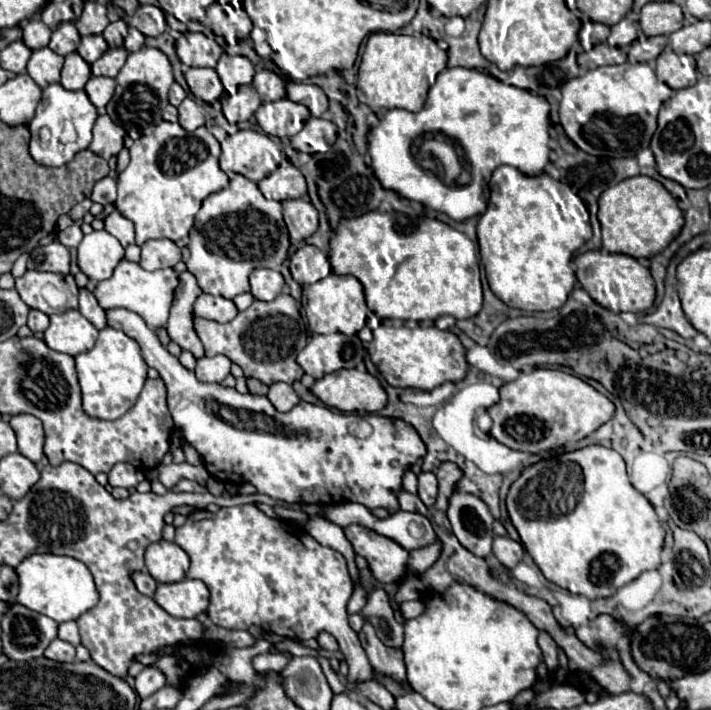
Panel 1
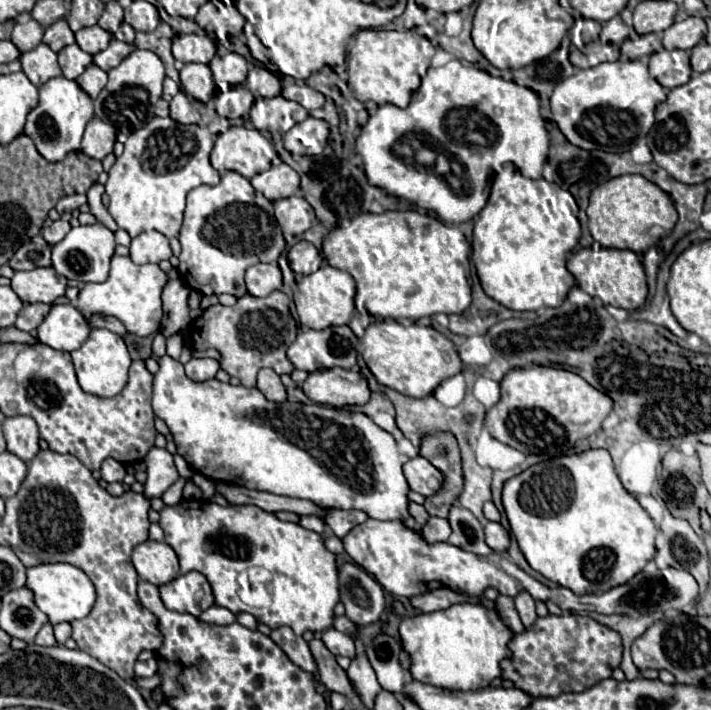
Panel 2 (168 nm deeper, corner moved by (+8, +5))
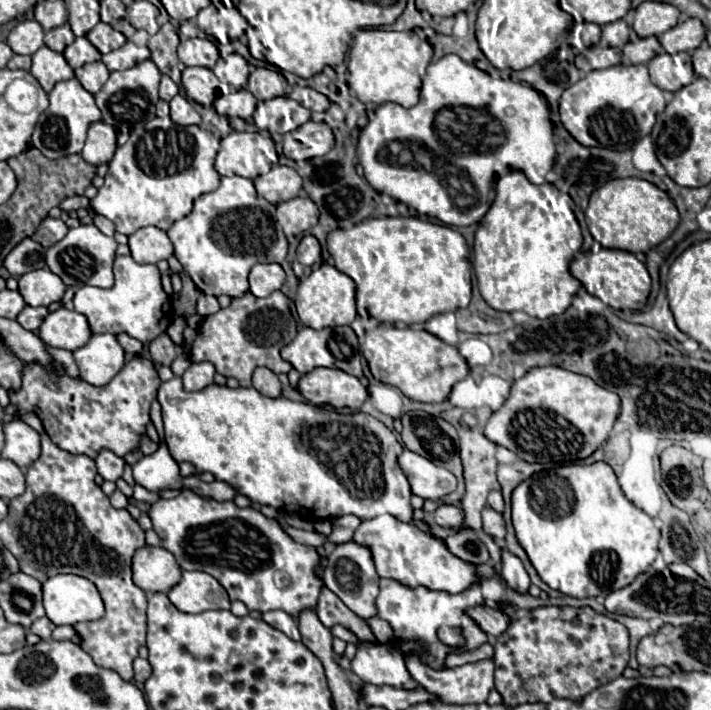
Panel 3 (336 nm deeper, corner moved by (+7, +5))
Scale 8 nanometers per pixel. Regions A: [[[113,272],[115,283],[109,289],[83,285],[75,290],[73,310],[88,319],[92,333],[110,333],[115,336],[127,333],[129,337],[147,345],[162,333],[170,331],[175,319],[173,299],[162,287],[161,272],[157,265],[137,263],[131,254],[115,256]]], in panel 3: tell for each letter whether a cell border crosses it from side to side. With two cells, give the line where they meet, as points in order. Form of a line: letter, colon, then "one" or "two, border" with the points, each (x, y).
A: one

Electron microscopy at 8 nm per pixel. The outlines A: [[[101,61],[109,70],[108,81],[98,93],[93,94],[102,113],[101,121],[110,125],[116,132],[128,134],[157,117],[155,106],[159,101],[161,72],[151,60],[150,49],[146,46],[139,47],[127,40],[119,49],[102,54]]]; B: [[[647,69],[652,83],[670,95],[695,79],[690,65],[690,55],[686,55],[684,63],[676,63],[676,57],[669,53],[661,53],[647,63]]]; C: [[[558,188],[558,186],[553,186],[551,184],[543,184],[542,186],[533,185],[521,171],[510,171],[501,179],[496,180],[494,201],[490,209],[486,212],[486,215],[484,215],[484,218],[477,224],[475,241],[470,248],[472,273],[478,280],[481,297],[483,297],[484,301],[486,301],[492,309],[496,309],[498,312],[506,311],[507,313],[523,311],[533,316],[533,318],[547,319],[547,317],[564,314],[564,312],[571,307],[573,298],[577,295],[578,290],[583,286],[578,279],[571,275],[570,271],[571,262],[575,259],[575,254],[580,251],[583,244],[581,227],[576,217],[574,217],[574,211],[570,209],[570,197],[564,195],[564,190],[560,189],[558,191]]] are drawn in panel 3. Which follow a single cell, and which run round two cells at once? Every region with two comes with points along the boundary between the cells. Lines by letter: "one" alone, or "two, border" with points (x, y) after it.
A: two, border (150, 60), (141, 60), (129, 68), (111, 70), (109, 72)
B: one
C: one

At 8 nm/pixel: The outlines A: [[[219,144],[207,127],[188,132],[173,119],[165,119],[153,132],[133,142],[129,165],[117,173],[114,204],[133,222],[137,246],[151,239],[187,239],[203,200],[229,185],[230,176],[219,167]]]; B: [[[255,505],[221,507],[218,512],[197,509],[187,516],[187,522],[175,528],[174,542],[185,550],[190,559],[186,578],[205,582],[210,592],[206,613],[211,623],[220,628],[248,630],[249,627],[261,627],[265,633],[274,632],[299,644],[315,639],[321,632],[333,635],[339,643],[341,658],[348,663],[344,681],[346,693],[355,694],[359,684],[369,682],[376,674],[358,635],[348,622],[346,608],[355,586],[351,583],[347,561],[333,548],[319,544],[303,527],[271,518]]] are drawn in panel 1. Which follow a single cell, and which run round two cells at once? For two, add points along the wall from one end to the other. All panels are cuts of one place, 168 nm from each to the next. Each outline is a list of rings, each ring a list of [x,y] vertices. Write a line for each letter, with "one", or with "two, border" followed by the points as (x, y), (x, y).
A: one
B: one

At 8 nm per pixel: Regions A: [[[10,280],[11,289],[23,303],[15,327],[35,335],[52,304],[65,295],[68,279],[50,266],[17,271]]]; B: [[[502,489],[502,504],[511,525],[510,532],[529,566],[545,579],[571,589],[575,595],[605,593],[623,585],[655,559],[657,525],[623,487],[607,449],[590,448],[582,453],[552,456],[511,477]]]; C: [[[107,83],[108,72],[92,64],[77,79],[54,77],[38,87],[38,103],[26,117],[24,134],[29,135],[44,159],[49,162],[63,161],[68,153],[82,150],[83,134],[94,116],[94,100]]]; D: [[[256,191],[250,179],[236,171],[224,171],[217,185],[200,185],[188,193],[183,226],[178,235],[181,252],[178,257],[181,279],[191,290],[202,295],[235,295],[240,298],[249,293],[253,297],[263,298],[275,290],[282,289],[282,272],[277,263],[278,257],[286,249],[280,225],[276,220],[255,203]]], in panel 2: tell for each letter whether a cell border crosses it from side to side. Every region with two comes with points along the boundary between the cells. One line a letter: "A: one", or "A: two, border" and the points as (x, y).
A: two, border (23, 304), (25, 302), (44, 302), (51, 305)
B: one
C: two, border (73, 80), (82, 90), (93, 100)
D: two, border (276, 262), (257, 262), (245, 270), (243, 279), (248, 292)

